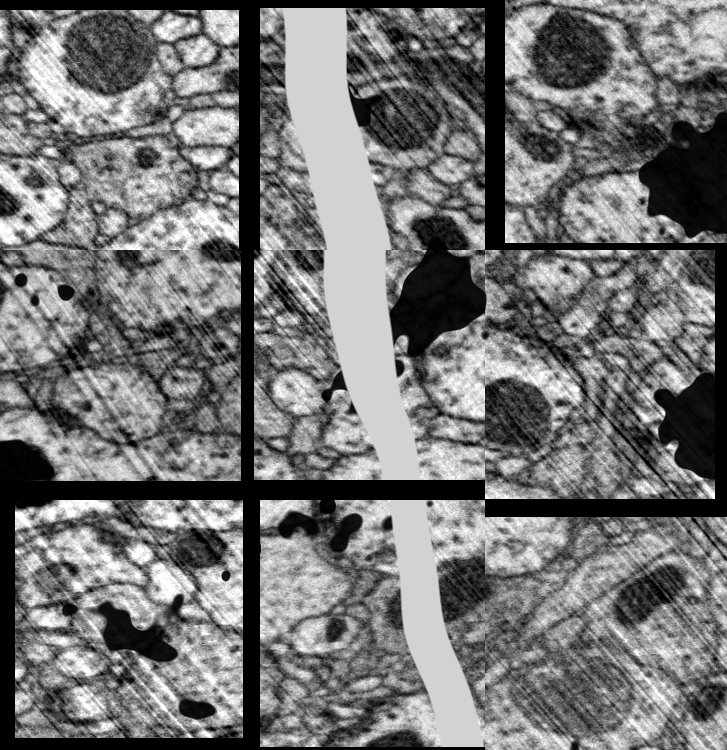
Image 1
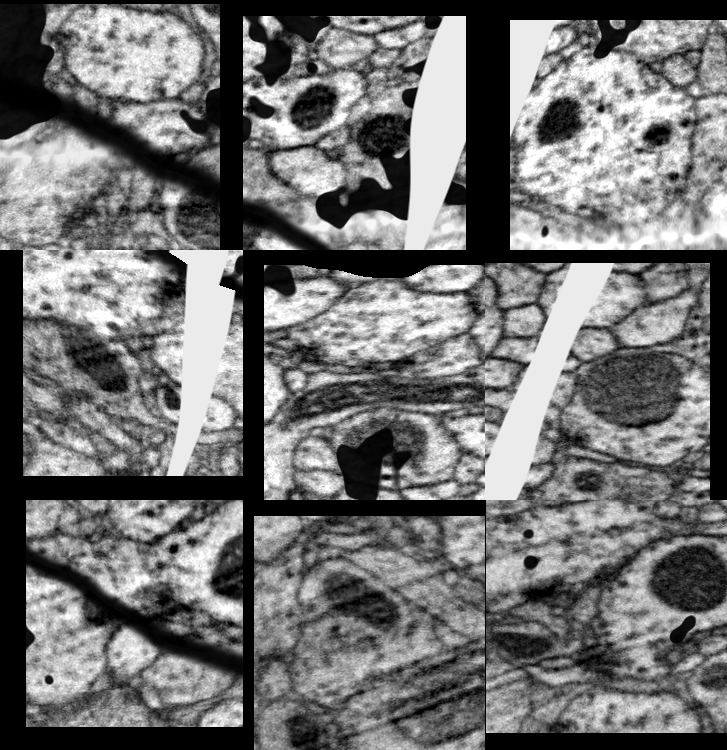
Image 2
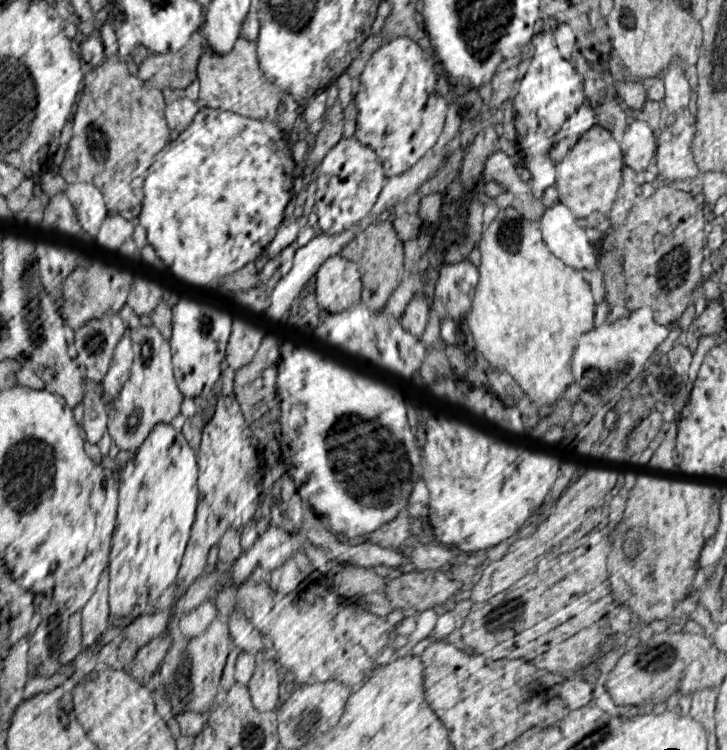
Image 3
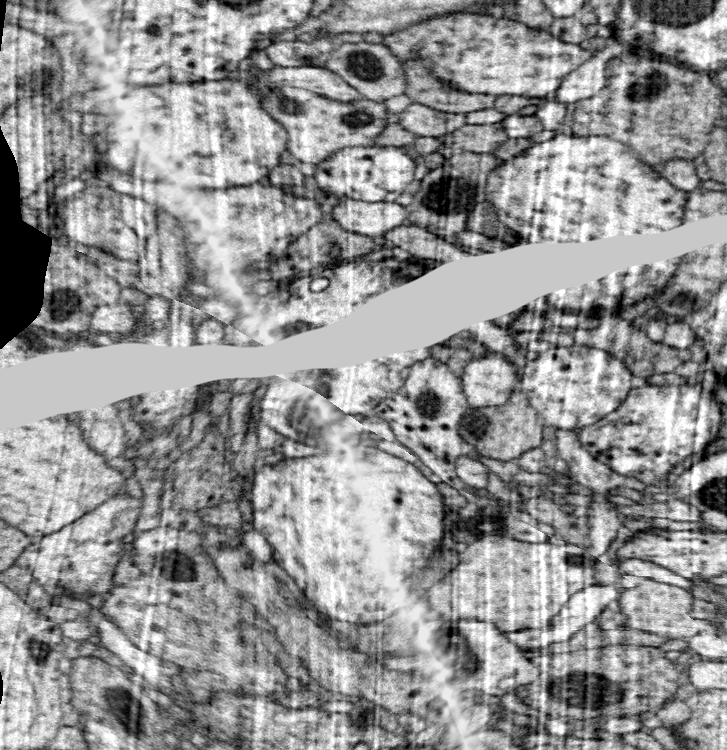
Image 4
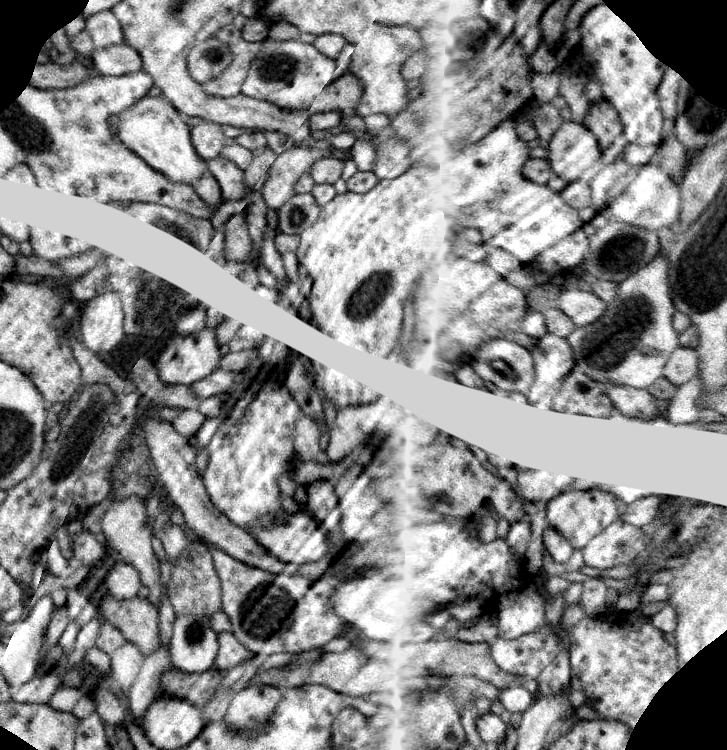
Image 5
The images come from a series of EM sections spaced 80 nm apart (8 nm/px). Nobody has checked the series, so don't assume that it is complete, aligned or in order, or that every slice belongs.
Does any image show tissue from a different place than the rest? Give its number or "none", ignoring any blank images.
5

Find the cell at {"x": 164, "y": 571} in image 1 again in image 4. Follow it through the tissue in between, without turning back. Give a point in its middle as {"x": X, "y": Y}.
{"x": 588, "y": 602}

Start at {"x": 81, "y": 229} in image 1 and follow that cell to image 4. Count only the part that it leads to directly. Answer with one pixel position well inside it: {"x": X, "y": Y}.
{"x": 723, "y": 158}

